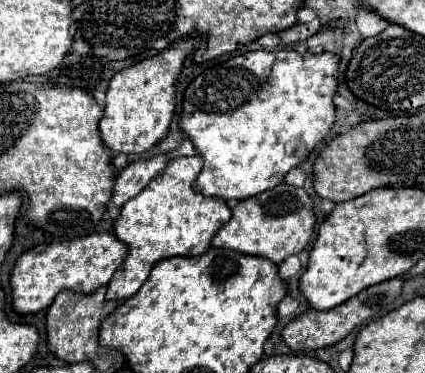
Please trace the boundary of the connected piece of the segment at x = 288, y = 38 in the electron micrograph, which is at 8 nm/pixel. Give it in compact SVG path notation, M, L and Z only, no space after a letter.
M315 18L307 24L295 24L293 28L287 28L279 34L279 44L287 46L287 44L295 44L295 42L301 42L301 40L307 40L309 36L313 36L321 26L321 20Z

